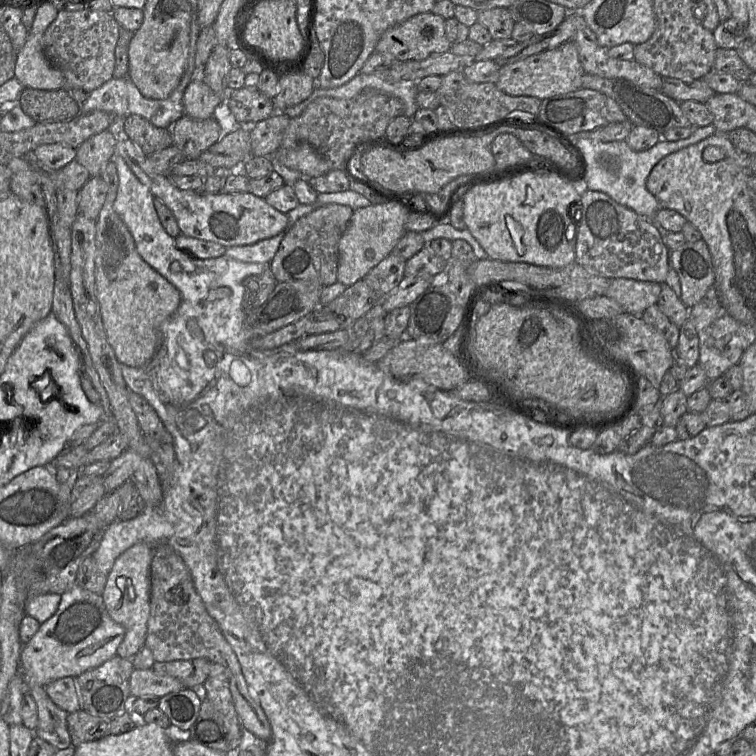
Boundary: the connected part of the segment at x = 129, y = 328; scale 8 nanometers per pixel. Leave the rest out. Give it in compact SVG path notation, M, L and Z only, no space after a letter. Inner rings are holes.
M114 161L106 164L100 176L108 187L108 193L96 220L96 297L107 340L119 363L141 367L154 356L160 341L161 326L176 312L181 295L175 286L143 260L127 225L114 210L119 185Z

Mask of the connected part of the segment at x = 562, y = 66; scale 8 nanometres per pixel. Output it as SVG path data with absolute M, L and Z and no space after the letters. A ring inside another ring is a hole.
M571 40L553 49L502 65L495 84L499 90L510 96L532 96L543 100L580 89L584 74L578 47L575 41Z

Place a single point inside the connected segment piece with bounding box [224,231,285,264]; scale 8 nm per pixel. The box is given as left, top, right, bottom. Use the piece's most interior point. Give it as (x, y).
(263, 251)

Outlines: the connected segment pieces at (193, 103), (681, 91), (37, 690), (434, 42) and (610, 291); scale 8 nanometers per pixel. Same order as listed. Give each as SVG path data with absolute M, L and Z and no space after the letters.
M193 79L187 85L184 96L184 114L198 120L214 117L221 98L201 79Z
M663 77L662 92L678 103L683 101L706 103L716 94L703 78L684 81L676 78Z
M34 686L29 693L37 704L38 726L35 735L63 750L72 745L67 726L69 713L59 708L47 695L44 686Z
M432 12L412 16L384 32L375 52L390 56L392 61L424 60L451 49L444 27L445 19Z
M615 278L611 280L605 296L618 302L625 313L641 316L648 307L657 304L660 292L660 283Z

